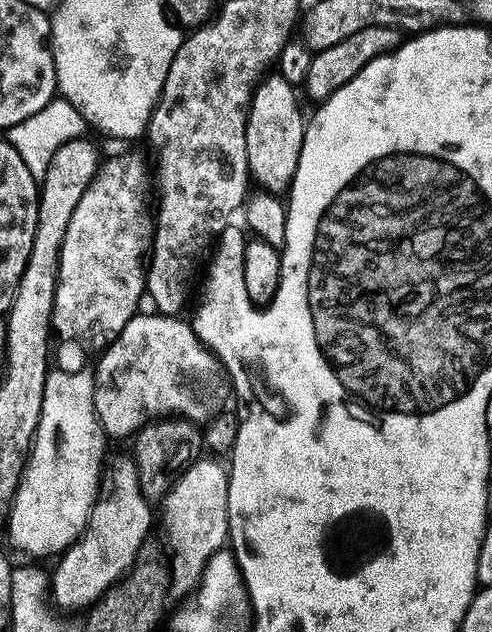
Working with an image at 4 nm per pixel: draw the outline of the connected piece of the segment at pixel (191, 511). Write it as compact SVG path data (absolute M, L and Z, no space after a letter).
M193 461L171 483L162 499L164 534L172 548L170 586L173 591L191 592L200 582L208 557L225 549L228 542L228 470L216 462Z

